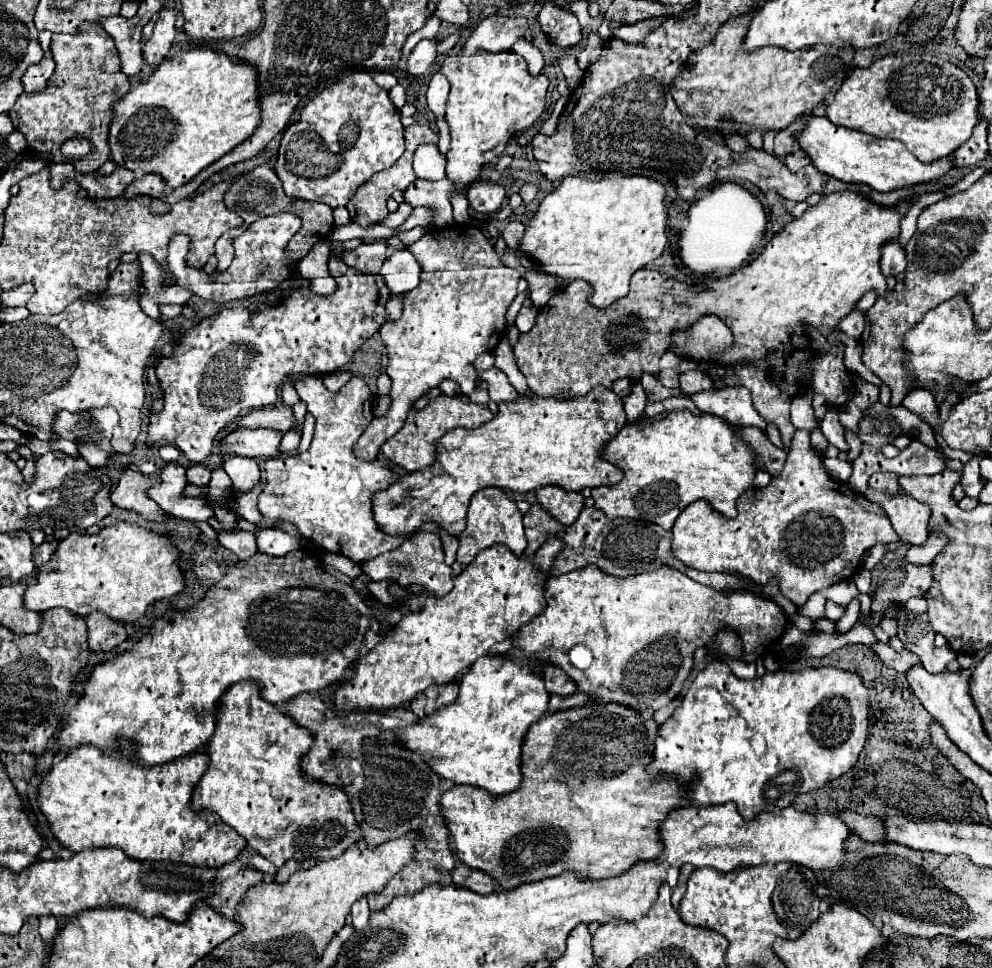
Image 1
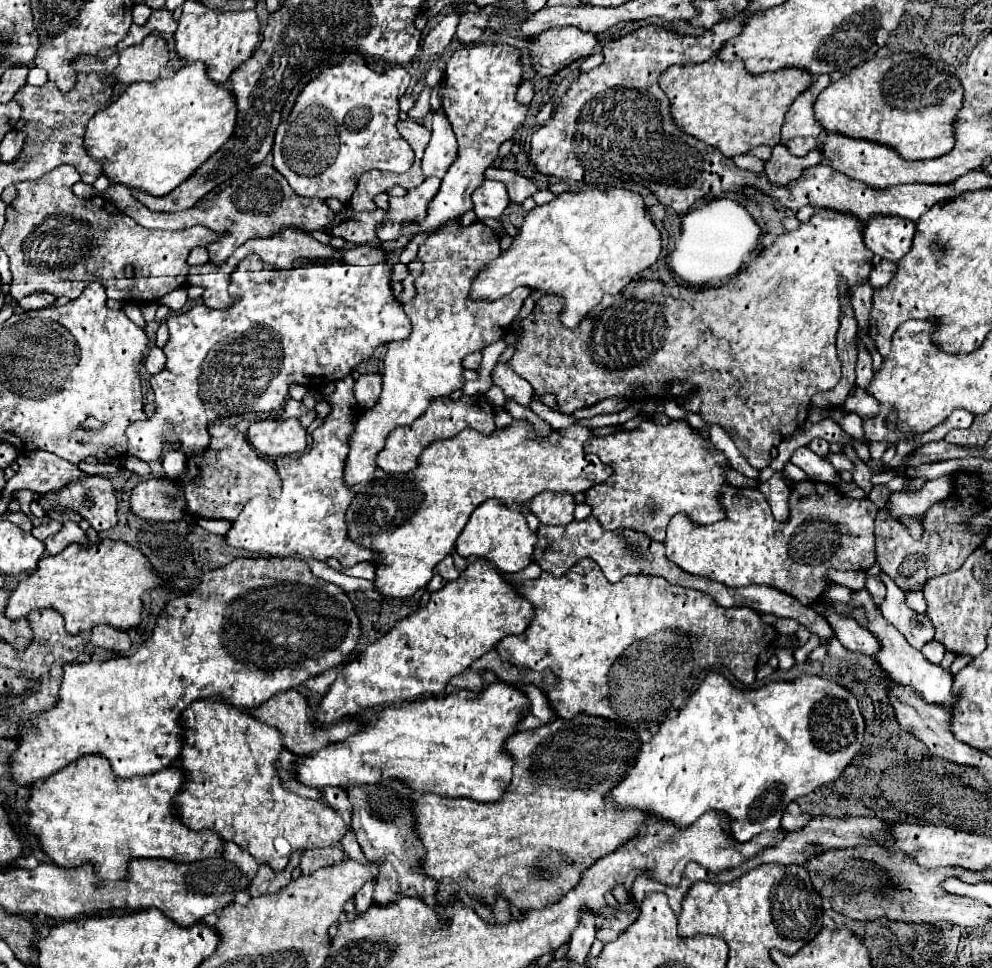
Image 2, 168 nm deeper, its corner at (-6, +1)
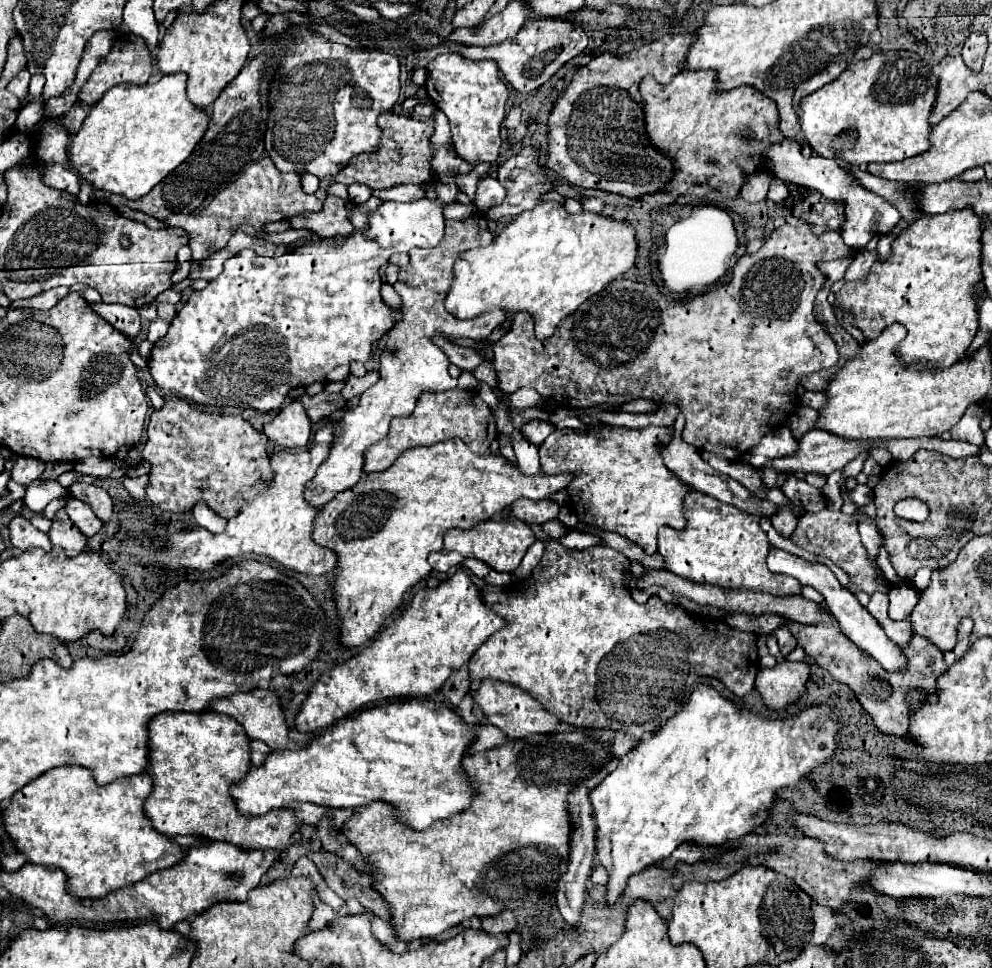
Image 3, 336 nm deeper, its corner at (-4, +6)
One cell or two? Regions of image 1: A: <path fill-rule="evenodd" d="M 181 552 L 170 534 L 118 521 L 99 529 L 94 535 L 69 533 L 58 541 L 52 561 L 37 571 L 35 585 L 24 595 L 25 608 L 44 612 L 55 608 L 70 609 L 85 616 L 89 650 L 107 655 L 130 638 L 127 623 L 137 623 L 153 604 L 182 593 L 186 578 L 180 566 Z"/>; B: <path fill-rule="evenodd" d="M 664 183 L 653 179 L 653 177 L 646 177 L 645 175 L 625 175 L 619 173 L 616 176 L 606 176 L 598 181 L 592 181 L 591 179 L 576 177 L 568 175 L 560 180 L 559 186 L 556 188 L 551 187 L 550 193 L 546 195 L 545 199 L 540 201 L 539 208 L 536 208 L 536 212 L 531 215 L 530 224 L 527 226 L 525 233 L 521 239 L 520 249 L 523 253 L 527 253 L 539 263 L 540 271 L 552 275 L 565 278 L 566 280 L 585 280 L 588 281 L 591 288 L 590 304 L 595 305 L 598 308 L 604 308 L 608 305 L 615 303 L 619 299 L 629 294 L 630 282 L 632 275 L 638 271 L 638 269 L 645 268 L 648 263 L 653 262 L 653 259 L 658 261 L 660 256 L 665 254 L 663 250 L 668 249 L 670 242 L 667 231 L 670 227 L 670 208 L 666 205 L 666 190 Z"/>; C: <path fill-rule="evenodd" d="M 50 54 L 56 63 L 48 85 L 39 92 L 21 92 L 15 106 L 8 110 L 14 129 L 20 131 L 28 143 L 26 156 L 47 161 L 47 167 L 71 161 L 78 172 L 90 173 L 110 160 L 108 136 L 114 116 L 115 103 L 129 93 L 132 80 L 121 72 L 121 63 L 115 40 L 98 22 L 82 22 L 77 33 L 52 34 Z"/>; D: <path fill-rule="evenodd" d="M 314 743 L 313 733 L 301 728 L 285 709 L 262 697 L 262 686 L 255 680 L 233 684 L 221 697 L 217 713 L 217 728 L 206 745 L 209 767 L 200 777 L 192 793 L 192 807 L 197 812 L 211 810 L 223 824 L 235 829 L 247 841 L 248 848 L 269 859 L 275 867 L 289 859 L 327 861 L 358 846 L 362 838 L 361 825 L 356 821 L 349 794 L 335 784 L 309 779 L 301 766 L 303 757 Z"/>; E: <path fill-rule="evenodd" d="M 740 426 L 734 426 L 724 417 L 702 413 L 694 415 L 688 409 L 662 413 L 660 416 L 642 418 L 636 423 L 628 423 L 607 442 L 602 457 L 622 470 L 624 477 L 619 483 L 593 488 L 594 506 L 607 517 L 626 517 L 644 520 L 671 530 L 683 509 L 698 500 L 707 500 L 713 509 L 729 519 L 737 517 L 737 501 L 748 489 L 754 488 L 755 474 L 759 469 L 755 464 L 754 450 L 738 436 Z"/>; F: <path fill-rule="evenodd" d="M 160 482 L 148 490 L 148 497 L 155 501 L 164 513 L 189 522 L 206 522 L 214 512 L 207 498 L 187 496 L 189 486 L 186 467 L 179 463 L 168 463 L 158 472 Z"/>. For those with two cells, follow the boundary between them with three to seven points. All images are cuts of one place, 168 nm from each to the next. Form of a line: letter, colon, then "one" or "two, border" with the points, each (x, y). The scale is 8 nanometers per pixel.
A: two, border (85, 616), (93, 611), (102, 611), (115, 620), (126, 623)
B: one
C: two, border (69, 160), (59, 148), (68, 139), (82, 135), (93, 145), (93, 151), (71, 161)
D: one
E: one
F: one

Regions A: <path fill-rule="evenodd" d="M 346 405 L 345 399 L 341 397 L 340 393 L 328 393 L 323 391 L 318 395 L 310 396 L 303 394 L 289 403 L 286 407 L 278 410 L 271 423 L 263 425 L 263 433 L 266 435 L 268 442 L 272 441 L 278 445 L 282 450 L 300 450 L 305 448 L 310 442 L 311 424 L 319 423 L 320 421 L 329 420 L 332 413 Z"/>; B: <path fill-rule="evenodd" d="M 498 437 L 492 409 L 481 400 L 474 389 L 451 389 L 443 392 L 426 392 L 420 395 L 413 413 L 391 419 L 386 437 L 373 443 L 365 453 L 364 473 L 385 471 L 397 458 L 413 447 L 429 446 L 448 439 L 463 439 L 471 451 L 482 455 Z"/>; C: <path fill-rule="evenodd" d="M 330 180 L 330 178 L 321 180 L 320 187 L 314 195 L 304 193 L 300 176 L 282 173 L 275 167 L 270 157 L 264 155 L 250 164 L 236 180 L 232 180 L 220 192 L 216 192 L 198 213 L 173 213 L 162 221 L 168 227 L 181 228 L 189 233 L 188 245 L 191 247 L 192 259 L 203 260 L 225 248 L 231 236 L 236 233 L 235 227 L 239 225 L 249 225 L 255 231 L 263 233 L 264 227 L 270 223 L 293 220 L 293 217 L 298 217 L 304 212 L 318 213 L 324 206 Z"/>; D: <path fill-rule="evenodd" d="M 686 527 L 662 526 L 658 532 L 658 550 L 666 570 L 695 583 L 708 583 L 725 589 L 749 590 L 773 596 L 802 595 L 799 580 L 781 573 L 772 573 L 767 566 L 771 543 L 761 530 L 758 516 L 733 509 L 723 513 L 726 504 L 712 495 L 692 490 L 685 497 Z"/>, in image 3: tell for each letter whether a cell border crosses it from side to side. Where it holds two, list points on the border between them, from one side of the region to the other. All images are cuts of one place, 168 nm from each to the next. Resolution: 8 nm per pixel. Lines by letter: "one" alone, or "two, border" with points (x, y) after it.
A: two, border (295, 400), (304, 408), (306, 416), (312, 422)
B: one
C: one
D: one

